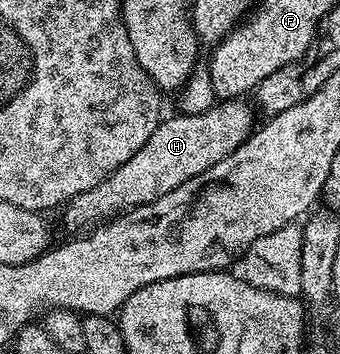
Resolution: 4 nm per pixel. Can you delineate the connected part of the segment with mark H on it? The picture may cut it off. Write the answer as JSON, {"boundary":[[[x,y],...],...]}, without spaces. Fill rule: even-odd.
{"boundary":[[[243,98],[226,99],[213,103],[210,109],[206,109],[202,113],[193,115],[176,113],[173,119],[161,118],[154,133],[150,133],[150,138],[146,140],[146,145],[142,145],[142,149],[138,149],[138,153],[134,153],[134,157],[130,157],[130,161],[126,161],[118,169],[114,169],[114,173],[110,173],[98,185],[94,185],[94,189],[90,189],[86,193],[78,193],[74,198],[68,200],[63,208],[63,211],[65,210],[65,225],[88,229],[101,221],[114,219],[116,216],[124,214],[125,211],[132,211],[136,207],[146,205],[150,201],[178,189],[178,185],[190,181],[190,177],[198,177],[206,169],[210,169],[210,165],[218,165],[218,161],[222,161],[222,157],[230,157],[230,153],[234,153],[234,149],[238,149],[238,145],[246,142],[254,130],[254,123],[252,124],[253,104],[244,102],[248,101]]]}

